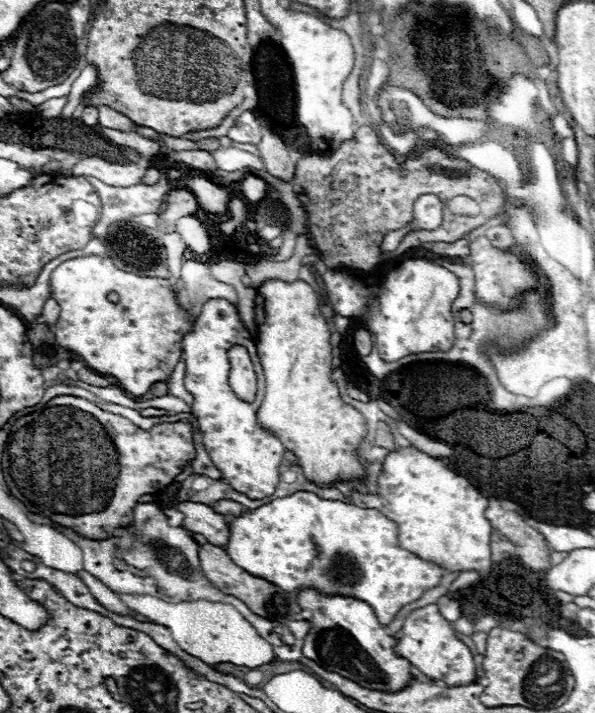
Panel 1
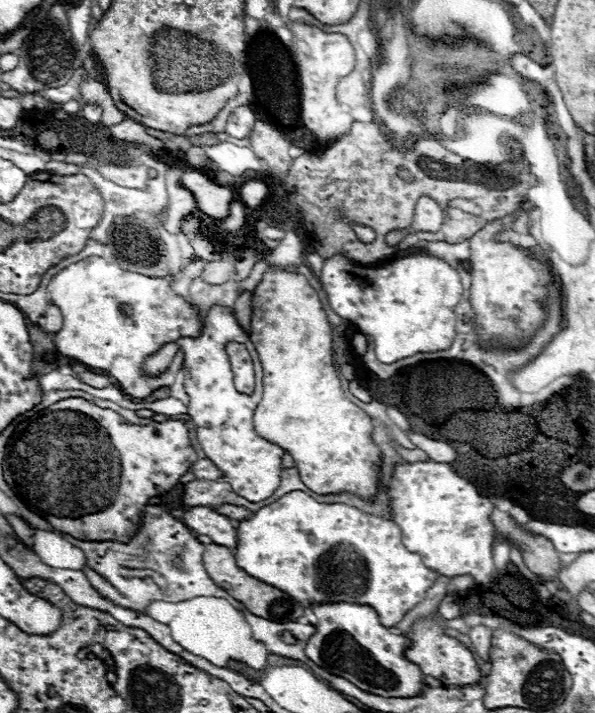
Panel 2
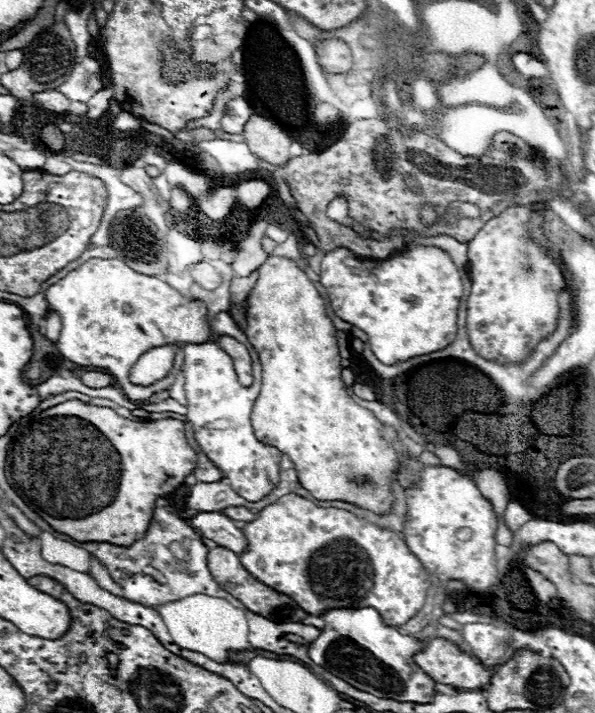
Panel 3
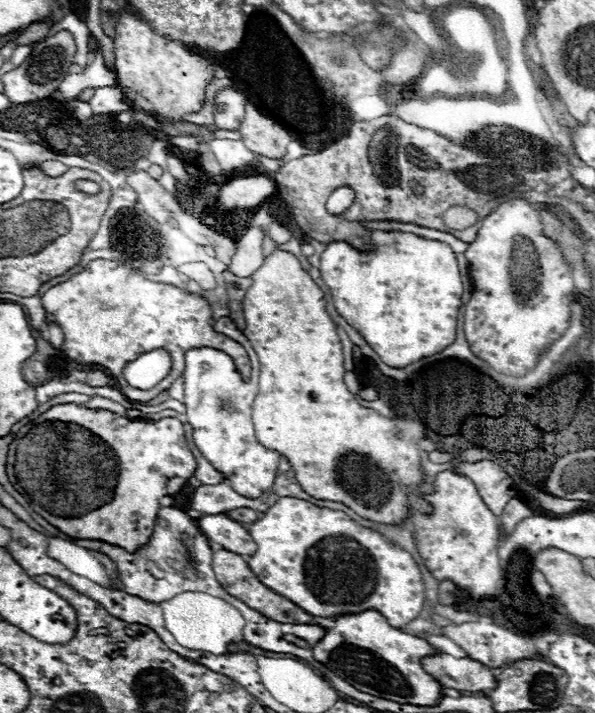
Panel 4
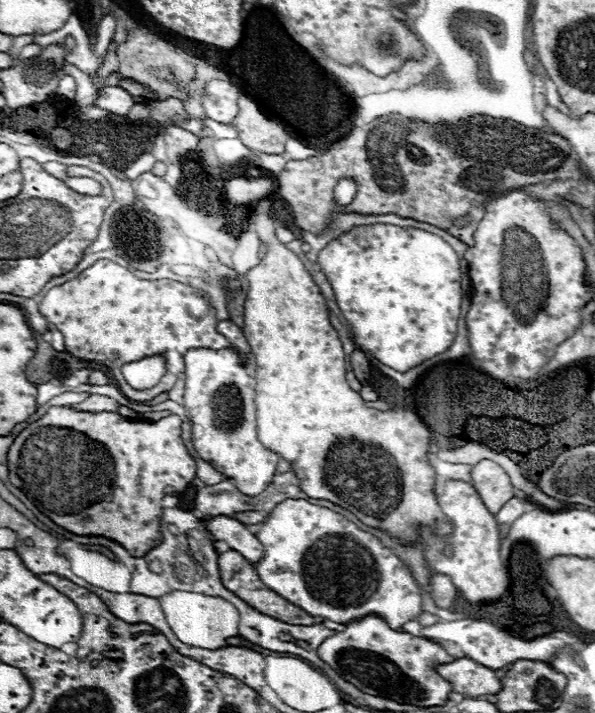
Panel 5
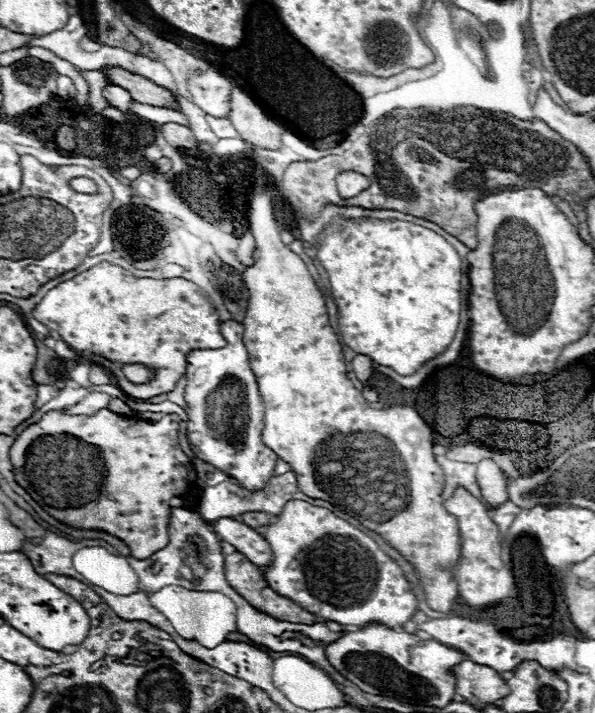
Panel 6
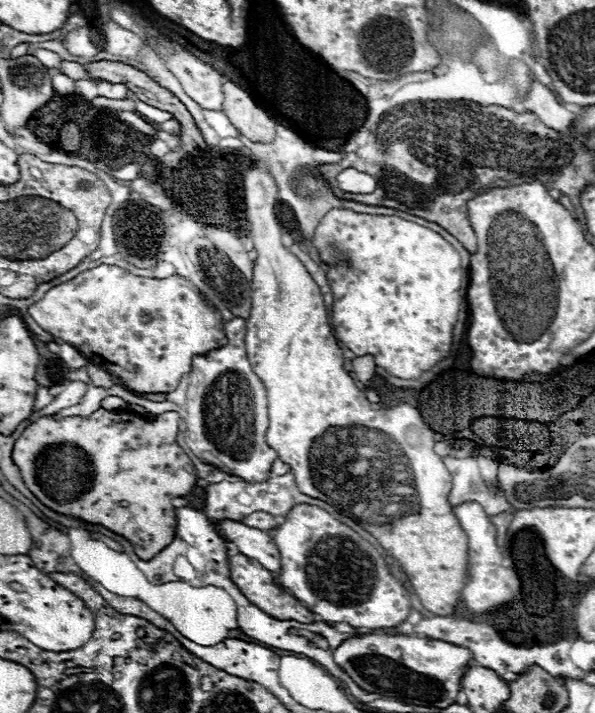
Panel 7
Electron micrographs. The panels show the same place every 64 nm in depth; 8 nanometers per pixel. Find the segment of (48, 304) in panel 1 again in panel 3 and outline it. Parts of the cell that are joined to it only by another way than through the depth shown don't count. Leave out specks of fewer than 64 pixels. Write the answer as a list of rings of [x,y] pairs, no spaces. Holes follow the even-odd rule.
[[[48,310],[48,316],[46,316],[46,332],[44,332],[44,336],[50,338],[52,342],[56,342],[58,336],[60,336],[60,326],[62,326],[60,316],[58,316],[54,310]]]

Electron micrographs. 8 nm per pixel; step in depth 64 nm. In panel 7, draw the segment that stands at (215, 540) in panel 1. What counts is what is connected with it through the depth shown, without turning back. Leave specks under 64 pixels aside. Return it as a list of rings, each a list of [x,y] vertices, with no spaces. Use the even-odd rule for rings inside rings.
[[[222,520],[216,526],[228,542],[234,542],[238,546],[240,554],[256,560],[270,572],[280,570],[280,552],[276,550],[276,544],[272,542],[272,538],[268,538],[266,532],[234,520]]]

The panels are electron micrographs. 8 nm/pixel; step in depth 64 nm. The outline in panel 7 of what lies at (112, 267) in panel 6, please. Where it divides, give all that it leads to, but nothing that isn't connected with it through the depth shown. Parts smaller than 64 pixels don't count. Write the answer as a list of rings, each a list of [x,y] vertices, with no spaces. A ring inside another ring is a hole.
[[[100,264],[100,266],[92,268],[92,270],[86,270],[86,272],[78,274],[76,278],[72,278],[72,280],[68,280],[68,282],[64,282],[64,284],[58,284],[58,286],[54,286],[52,290],[48,290],[46,296],[44,296],[40,302],[36,302],[36,304],[30,306],[30,316],[36,320],[38,326],[42,326],[44,330],[48,330],[54,338],[60,338],[60,340],[68,342],[70,346],[74,346],[74,348],[76,348],[80,354],[84,354],[88,360],[92,360],[92,362],[96,362],[96,364],[106,364],[106,370],[108,370],[110,374],[118,376],[118,378],[122,380],[122,384],[124,384],[128,390],[136,392],[136,394],[150,394],[150,392],[156,394],[156,392],[172,392],[172,390],[176,390],[180,378],[190,370],[190,360],[192,360],[192,356],[196,356],[196,354],[206,354],[206,352],[210,352],[210,350],[214,350],[214,348],[222,348],[222,346],[226,344],[224,322],[222,322],[218,310],[216,310],[214,306],[210,306],[210,304],[200,296],[200,292],[194,288],[192,282],[188,282],[188,280],[182,278],[182,276],[170,276],[170,278],[164,278],[164,280],[158,280],[158,278],[140,278],[140,276],[130,274],[130,272],[124,270],[124,268],[108,266],[108,264]]]

